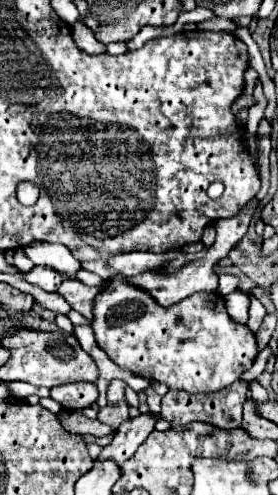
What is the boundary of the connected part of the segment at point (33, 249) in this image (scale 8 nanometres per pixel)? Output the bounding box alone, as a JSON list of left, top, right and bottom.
[23,243,81,277]

